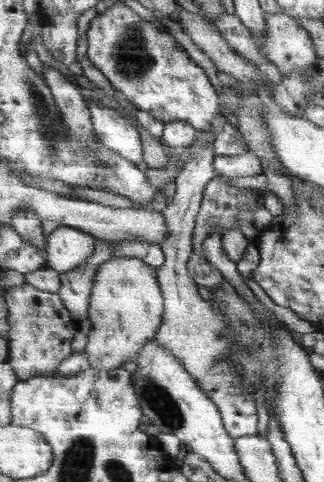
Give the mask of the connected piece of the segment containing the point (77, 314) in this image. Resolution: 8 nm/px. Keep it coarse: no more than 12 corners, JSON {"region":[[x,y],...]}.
{"region":[[98,238],[82,266],[61,274],[57,293],[75,322],[89,319],[98,268],[114,258]]}

